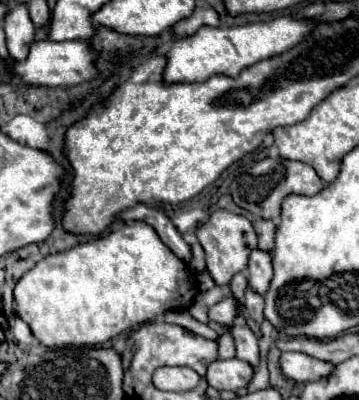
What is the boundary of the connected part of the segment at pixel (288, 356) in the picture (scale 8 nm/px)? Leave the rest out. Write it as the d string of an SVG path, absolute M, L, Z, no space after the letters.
M298 351L282 353L280 355L280 365L282 365L284 375L292 381L298 381L298 383L320 381L320 379L328 377L334 371L332 363L314 359L306 353L298 353Z

